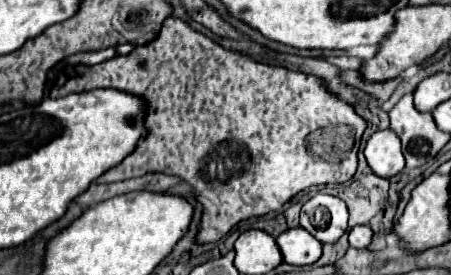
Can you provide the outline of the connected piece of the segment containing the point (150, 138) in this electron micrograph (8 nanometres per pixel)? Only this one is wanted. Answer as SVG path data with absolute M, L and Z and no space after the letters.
M166 18L154 42L134 48L128 56L114 56L96 66L70 66L58 76L48 96L60 98L94 88L116 88L138 94L148 106L146 134L138 146L122 164L104 172L96 184L138 178L146 172L164 172L182 178L182 182L192 186L194 198L202 204L196 244L218 242L234 224L280 210L298 192L314 184L346 182L358 166L358 146L366 122L352 106L328 94L320 78L266 66L240 52L224 50L178 18Z

